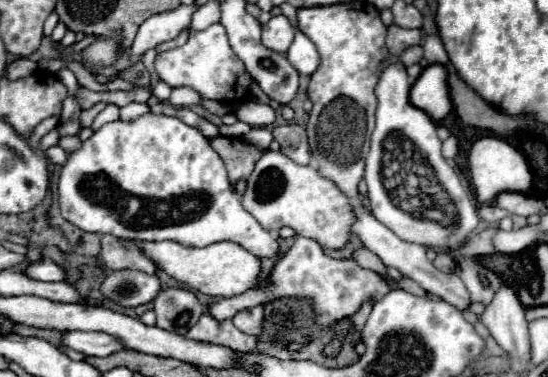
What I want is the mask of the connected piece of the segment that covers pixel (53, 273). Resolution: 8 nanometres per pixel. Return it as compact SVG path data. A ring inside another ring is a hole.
M43 258L41 262L29 264L29 268L25 270L25 274L29 278L43 280L43 282L61 282L61 280L67 280L67 272L59 264L51 262L49 258Z

